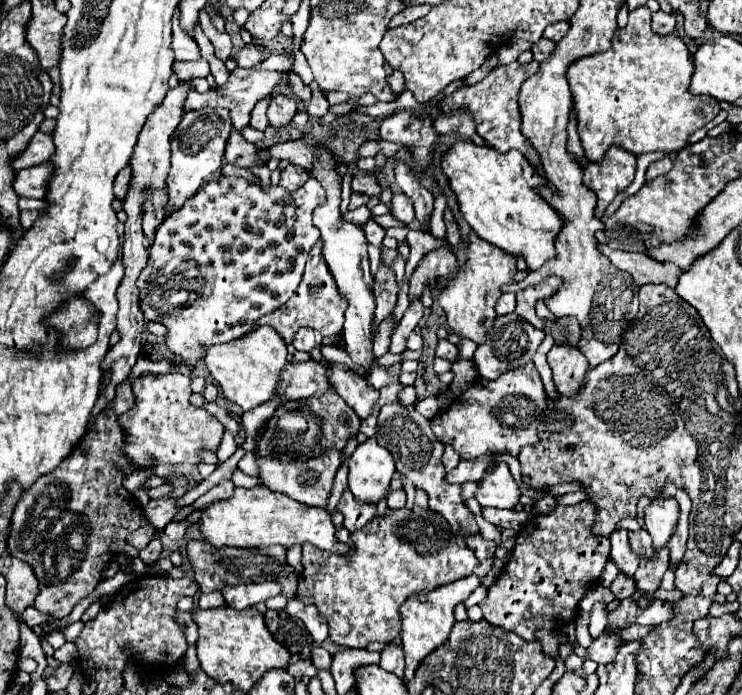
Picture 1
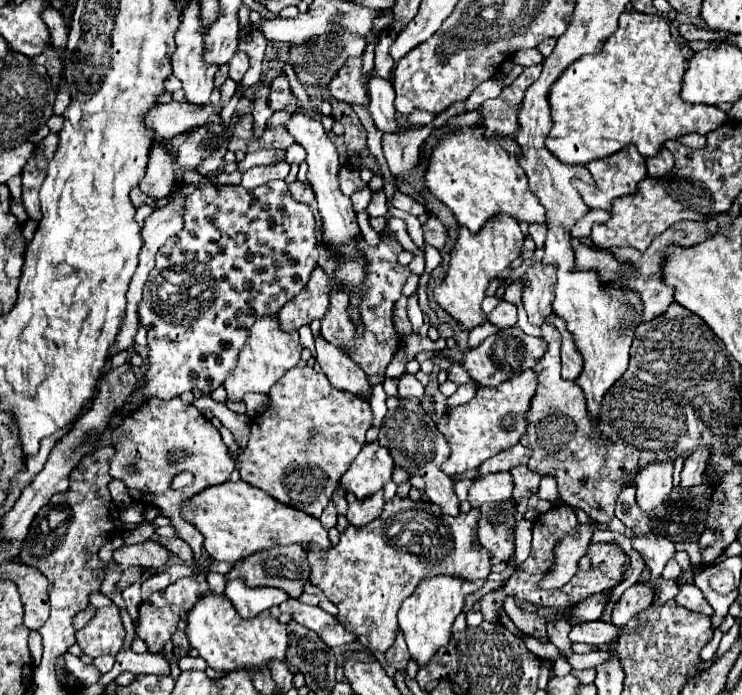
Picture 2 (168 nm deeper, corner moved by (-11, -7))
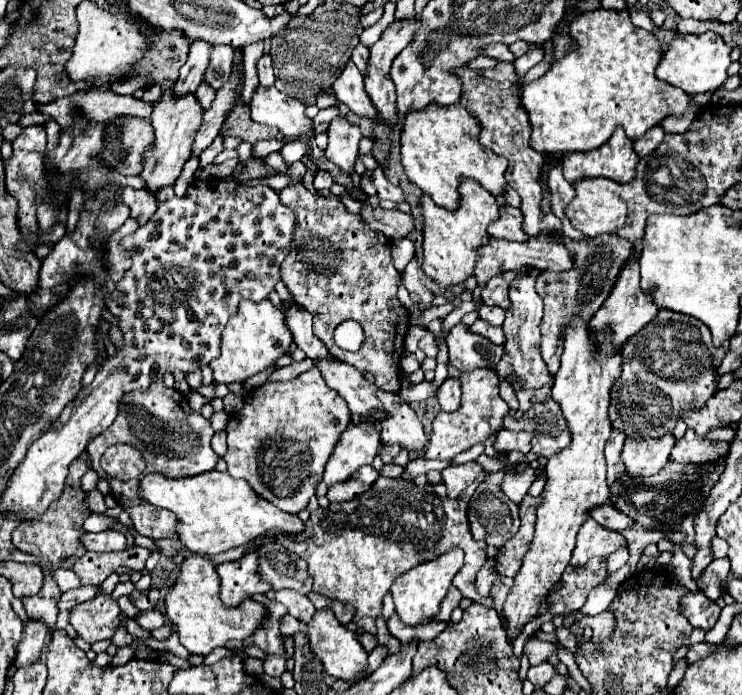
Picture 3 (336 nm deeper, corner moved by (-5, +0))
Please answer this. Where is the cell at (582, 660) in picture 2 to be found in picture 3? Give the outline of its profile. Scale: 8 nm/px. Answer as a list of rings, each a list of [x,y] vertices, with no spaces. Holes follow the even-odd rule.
[[[527,640],[525,642],[525,652],[529,654],[529,662],[531,666],[545,662],[551,654],[557,654],[557,644],[555,642],[547,642],[547,640]]]

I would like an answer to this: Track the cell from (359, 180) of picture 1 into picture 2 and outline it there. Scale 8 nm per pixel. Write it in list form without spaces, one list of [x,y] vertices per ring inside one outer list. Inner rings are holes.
[[[341,165],[341,169],[339,169],[339,187],[341,187],[343,195],[349,195],[349,193],[353,193],[353,191],[357,191],[361,187],[367,187],[367,183],[361,181],[359,171],[351,173],[345,165]]]

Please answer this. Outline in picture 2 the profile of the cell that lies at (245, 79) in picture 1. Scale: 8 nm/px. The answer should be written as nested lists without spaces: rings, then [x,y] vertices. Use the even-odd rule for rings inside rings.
[[[171,101],[165,105],[155,105],[145,113],[145,125],[155,133],[157,139],[169,141],[175,133],[183,133],[183,129],[191,129],[195,125],[205,125],[209,115],[217,109],[207,105],[207,109],[195,109],[195,105]]]

